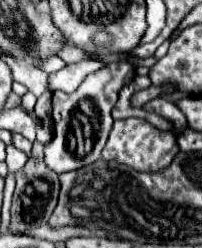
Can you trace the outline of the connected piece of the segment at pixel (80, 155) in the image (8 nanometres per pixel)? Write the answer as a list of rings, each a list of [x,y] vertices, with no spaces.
[[[111,62],[107,68],[87,76],[73,94],[53,92],[53,140],[45,146],[45,162],[57,174],[83,168],[101,158],[101,150],[107,144],[113,128],[111,108],[117,102],[119,90],[131,82],[135,68],[129,62]]]

